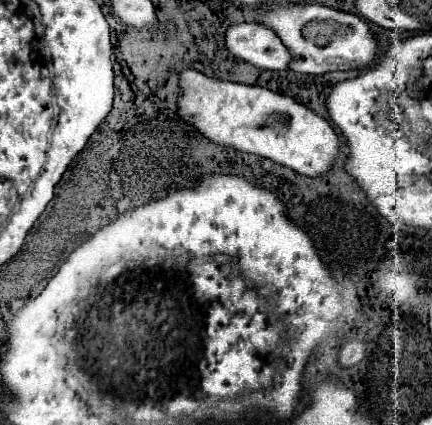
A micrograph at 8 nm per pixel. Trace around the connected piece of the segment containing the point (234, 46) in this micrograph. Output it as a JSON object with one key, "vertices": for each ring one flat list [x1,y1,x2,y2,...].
{"vertices":[[232,24,226,30,226,48,232,56,262,68,262,70,286,70,290,52,278,40,276,32,262,24]]}

